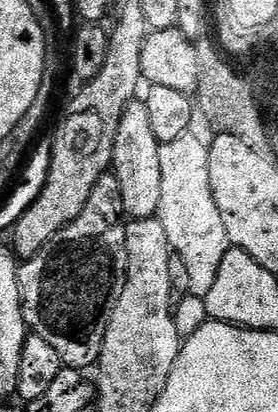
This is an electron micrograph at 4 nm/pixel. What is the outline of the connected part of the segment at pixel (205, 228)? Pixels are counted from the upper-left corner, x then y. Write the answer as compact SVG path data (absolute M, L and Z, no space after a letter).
M188 131L159 146L161 196L156 216L165 229L172 252L183 259L188 294L205 298L213 287L217 267L229 248L229 242L212 188L209 187L208 144L193 133Z

